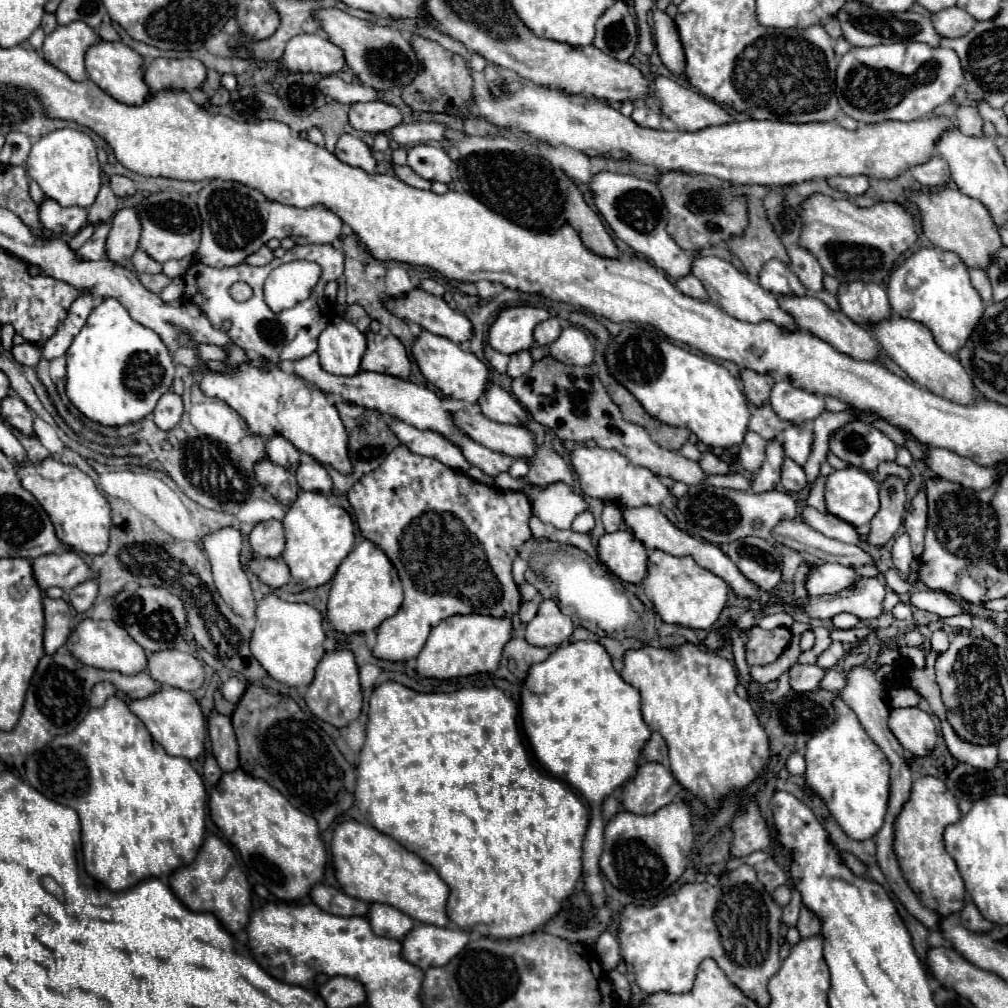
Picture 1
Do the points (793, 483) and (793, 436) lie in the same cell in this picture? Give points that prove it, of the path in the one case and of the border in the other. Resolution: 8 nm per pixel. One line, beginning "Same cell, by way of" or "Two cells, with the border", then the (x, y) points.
Two cells, with the border (785, 457), (789, 457), (790, 459), (792, 459), (792, 461), (795, 461), (800, 467), (804, 468)

